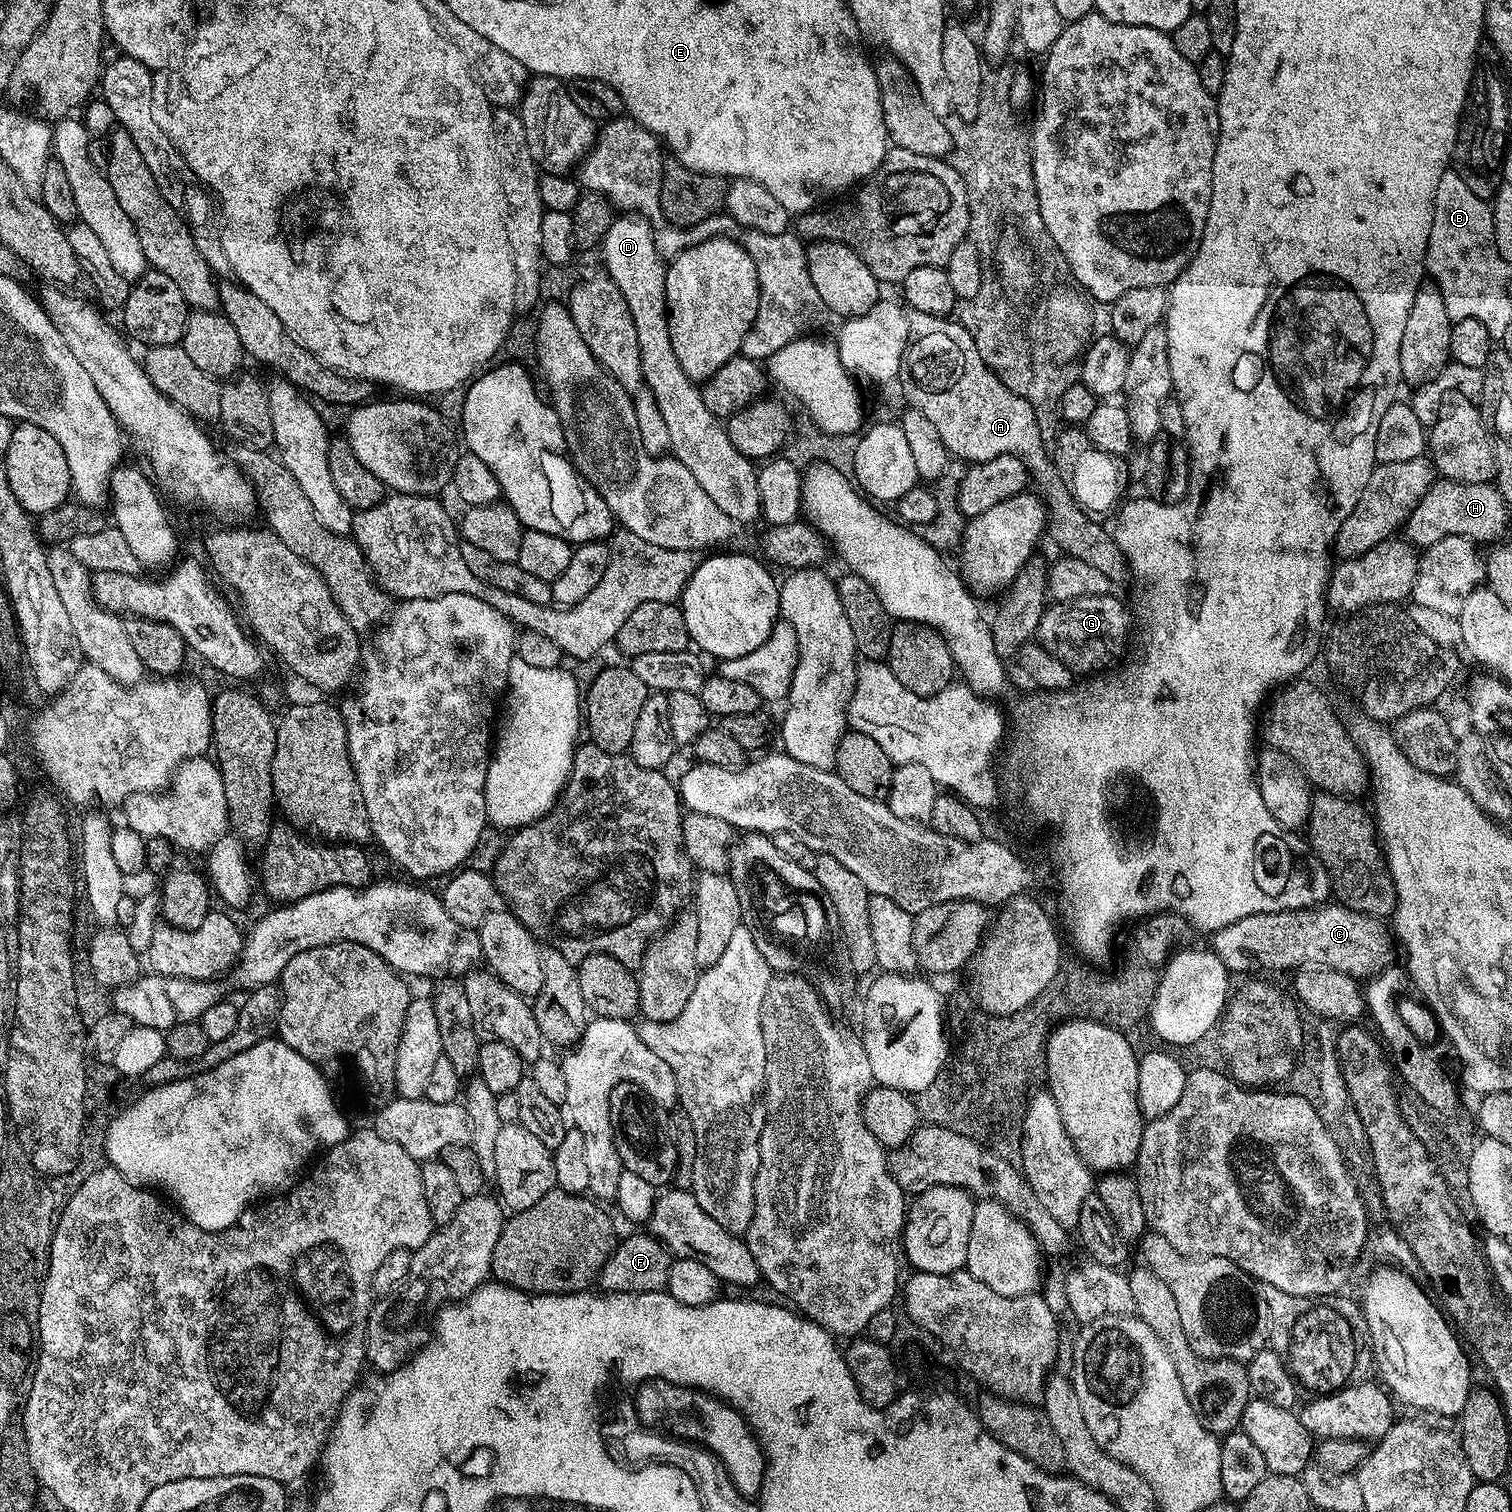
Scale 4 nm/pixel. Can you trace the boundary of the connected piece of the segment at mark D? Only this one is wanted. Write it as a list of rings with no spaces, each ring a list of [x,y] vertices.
[[[620,214],[613,219],[610,230],[606,230],[603,244],[598,252],[604,255],[603,271],[616,284],[630,310],[630,318],[634,320],[634,330],[638,336],[640,351],[640,375],[643,383],[654,394],[658,402],[658,410],[662,410],[662,422],[666,422],[668,448],[694,478],[698,478],[698,486],[714,498],[714,503],[722,514],[730,514],[730,518],[747,526],[752,519],[760,516],[760,495],[756,481],[757,469],[753,461],[734,450],[734,442],[730,442],[728,429],[721,417],[706,410],[700,388],[678,366],[678,358],[674,358],[674,346],[670,342],[670,326],[668,325],[668,307],[666,306],[666,264],[659,250],[654,246],[653,227],[649,221],[639,214]]]

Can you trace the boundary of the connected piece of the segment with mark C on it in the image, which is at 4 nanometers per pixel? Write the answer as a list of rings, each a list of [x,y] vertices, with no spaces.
[[[1329,902],[1319,908],[1299,908],[1294,912],[1250,914],[1250,918],[1242,918],[1211,933],[1210,940],[1211,951],[1222,958],[1232,974],[1248,972],[1252,964],[1257,964],[1260,968],[1291,970],[1315,966],[1355,978],[1371,978],[1393,967],[1394,936],[1389,925],[1383,919],[1355,912],[1339,902]]]

